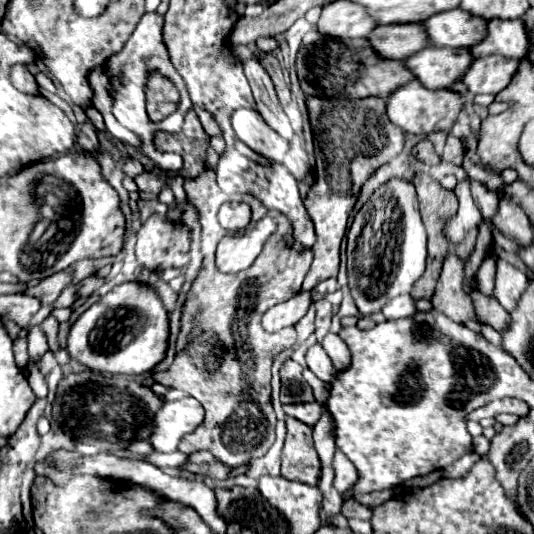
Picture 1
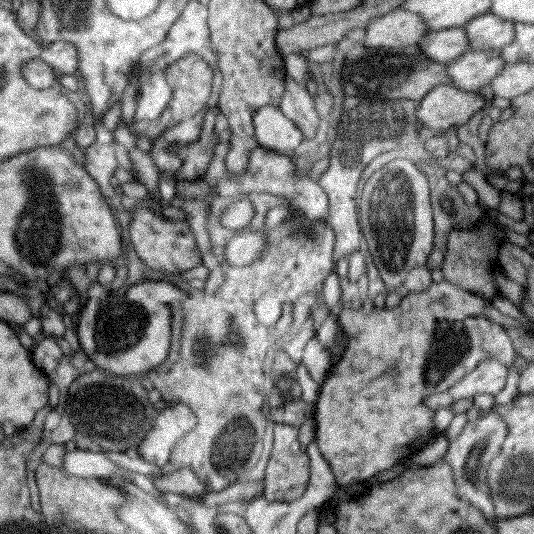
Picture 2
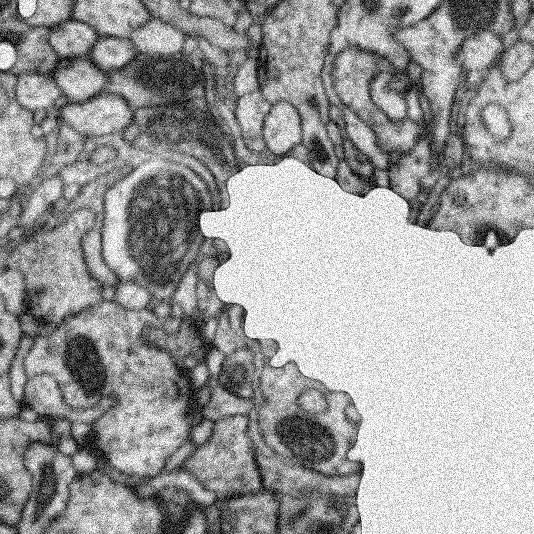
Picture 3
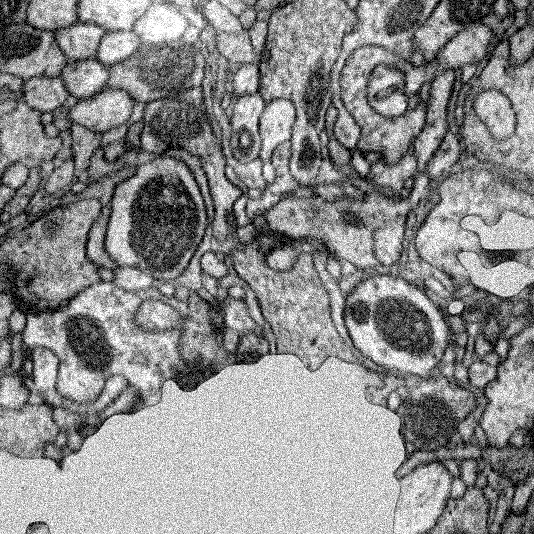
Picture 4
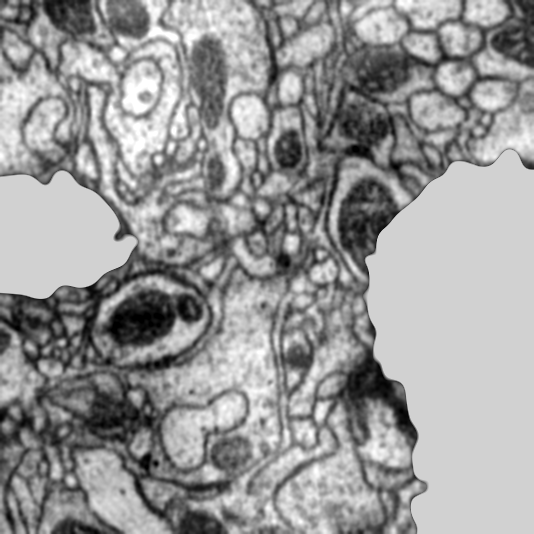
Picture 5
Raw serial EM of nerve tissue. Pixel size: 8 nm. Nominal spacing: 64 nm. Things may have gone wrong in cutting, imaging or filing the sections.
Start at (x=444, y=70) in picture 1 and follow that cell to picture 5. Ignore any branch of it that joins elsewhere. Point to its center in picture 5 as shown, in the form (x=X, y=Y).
(x=451, y=77)

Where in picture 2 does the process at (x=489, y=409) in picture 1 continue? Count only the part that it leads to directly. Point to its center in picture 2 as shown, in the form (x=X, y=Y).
(x=489, y=377)

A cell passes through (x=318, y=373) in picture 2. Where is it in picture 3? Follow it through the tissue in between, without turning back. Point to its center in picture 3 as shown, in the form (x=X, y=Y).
(x=198, y=376)

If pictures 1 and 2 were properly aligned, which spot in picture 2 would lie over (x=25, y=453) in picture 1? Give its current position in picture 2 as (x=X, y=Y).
(x=36, y=444)

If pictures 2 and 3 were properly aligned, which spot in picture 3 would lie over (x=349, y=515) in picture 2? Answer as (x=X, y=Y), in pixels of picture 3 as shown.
(x=151, y=513)

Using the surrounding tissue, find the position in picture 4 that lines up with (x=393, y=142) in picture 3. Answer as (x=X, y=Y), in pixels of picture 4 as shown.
(x=383, y=138)

